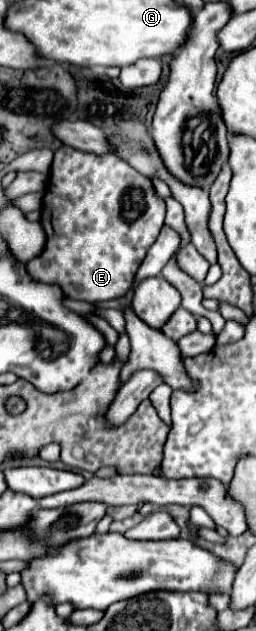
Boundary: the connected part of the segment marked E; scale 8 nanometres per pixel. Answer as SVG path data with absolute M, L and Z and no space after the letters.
M61 146L57 152L55 152L55 158L53 158L53 166L51 166L51 180L49 180L49 186L47 186L47 194L43 198L43 214L41 214L41 226L47 234L47 244L45 244L45 250L35 256L33 262L27 264L29 272L33 278L41 280L41 282L49 282L49 284L59 284L65 292L65 296L73 298L73 300L85 300L85 302L105 302L105 300L115 300L115 298L121 298L129 292L129 288L133 286L133 280L135 280L135 274L147 254L147 250L151 248L151 244L157 240L159 236L159 230L163 226L163 218L165 218L165 202L157 196L155 188L153 188L153 182L149 178L145 178L143 174L135 172L135 168L131 168L129 164L125 164L123 160L119 160L117 156L113 154L103 154L103 156L97 156L97 154L91 154L91 152L81 152L81 150L75 150L71 146Z

